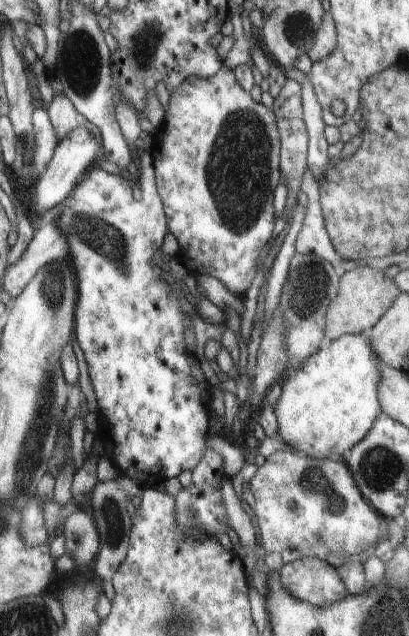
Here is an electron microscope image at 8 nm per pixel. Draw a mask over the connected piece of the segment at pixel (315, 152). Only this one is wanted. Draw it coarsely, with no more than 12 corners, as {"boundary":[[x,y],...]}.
{"boundary":[[310,77],[302,79],[308,169],[318,177],[328,159],[322,107]]}

